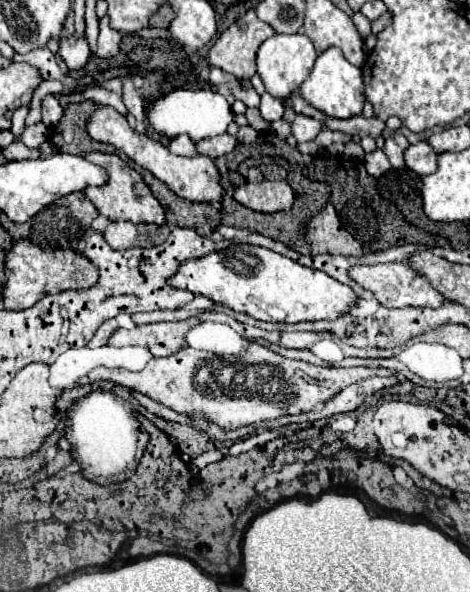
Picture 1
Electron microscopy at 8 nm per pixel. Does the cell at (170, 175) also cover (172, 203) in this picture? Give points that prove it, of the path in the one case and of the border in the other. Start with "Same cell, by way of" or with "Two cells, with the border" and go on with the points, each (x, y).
Two cells, with the border (143, 169), (150, 171), (157, 179), (163, 181), (171, 191), (174, 191), (179, 197), (187, 199), (187, 201), (217, 204)

